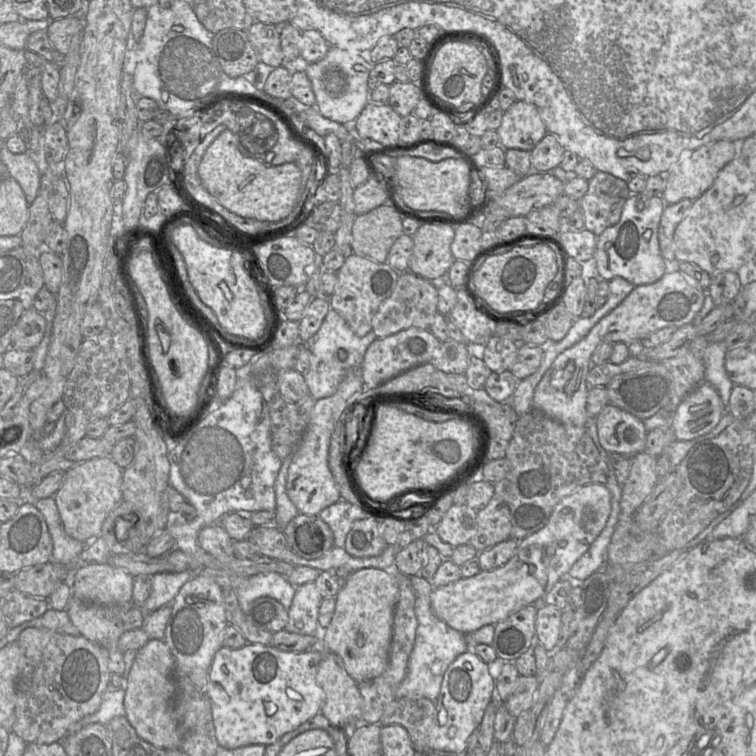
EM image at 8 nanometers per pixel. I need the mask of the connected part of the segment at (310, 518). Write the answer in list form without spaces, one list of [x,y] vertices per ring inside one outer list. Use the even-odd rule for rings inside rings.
[[[298,513],[283,533],[292,551],[304,559],[320,558],[335,547],[331,528],[318,515]]]

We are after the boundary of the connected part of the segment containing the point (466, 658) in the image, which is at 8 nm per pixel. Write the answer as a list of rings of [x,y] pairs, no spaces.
[[[472,649],[459,655],[444,673],[440,692],[435,702],[434,720],[427,738],[427,748],[435,752],[459,753],[466,741],[478,728],[487,705],[496,690],[488,664],[481,660]]]

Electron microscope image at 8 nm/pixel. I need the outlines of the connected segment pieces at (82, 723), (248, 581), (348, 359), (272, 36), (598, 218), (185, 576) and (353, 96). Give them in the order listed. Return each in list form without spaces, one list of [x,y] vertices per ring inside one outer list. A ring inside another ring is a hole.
[[[124,669],[124,672],[122,673],[124,681],[120,686],[120,689],[116,691],[106,690],[102,696],[99,709],[95,713],[87,715],[79,721],[73,723],[66,731],[64,737],[78,732],[87,725],[94,723],[106,725],[115,717],[125,716],[124,696],[125,689],[127,688],[128,675],[129,673],[126,673],[126,670]]]
[[[276,572],[260,573],[244,578],[236,589],[242,611],[249,610],[253,600],[269,596],[280,602],[287,610],[290,608],[296,587],[286,577]]]
[[[330,308],[317,333],[305,344],[311,352],[311,363],[308,371],[303,373],[309,393],[317,400],[333,395],[350,368],[360,368],[369,345],[377,339],[373,331],[363,337],[357,336],[346,321],[334,309]]]
[[[255,21],[247,29],[248,39],[253,45],[259,62],[277,68],[283,65],[283,53],[280,45],[280,26]]]
[[[596,171],[588,180],[587,192],[579,200],[585,228],[598,237],[606,228],[618,223],[630,195],[626,181],[607,172]]]
[[[194,570],[159,572],[150,577],[151,591],[141,607],[144,614],[151,613],[172,602],[180,588],[195,576]]]
[[[330,46],[321,60],[306,64],[305,72],[311,82],[320,114],[341,124],[353,123],[370,102],[368,79],[375,64],[367,62],[367,53],[336,46]]]

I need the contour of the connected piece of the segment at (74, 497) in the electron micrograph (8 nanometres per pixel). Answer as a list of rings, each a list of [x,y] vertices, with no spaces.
[[[110,457],[87,460],[65,472],[62,485],[53,497],[67,535],[81,542],[101,535],[106,516],[123,500],[122,474],[123,469]]]

